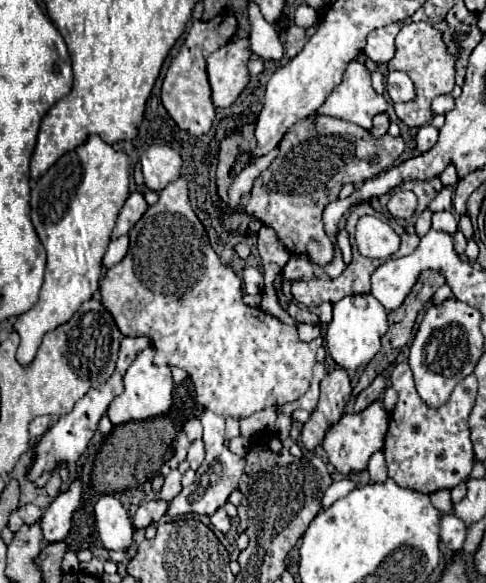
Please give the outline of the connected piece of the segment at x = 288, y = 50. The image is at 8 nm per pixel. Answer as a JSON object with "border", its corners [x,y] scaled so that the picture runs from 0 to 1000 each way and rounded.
{"border":[[[599,43],[595,53],[591,53],[591,67],[586,67],[586,98],[591,101],[603,101],[607,94],[619,91],[619,84],[628,81],[632,74],[632,53],[648,57],[648,46],[640,50],[628,50],[628,46],[611,46],[611,43]]]}

